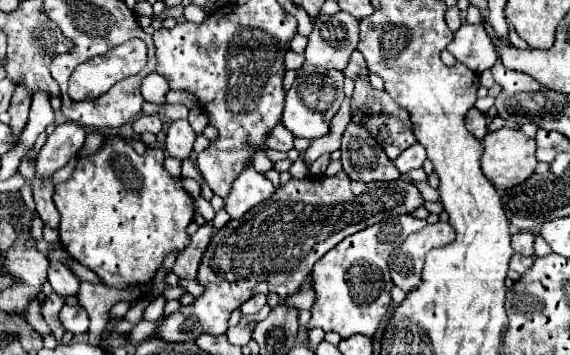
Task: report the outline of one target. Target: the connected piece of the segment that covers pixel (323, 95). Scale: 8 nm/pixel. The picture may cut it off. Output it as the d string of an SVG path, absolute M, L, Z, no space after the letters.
M308 65L300 67L296 71L296 79L286 93L286 107L282 115L282 123L286 129L290 129L296 137L304 139L318 139L324 137L330 129L332 117L338 113L344 91L342 91L344 75L342 71L328 71L328 69L308 69Z

